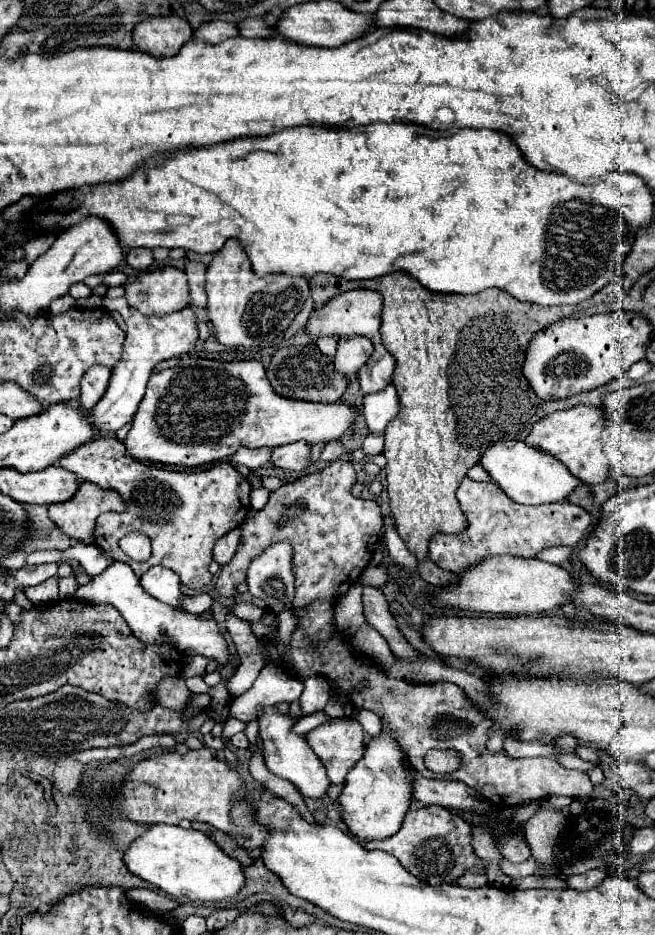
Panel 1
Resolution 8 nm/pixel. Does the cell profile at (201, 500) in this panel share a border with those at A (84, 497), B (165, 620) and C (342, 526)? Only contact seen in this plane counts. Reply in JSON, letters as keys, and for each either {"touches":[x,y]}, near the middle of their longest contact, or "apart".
{"A":{"touches":[105,511]},"B":{"touches":[134,572]},"C":{"touches":[166,568]}}

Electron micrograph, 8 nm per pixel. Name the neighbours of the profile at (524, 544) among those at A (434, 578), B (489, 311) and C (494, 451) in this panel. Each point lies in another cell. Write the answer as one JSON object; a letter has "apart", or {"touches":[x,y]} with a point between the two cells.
{"A":{"touches":[442,568]},"B":{"touches":[450,533]},"C":{"touches":[521,502]}}

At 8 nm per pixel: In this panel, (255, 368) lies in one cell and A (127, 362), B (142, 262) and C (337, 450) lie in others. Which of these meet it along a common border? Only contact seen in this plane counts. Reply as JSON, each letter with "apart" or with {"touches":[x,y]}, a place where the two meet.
{"A":{"touches":[142,397]},"B":"apart","C":{"touches":[334,441]}}

